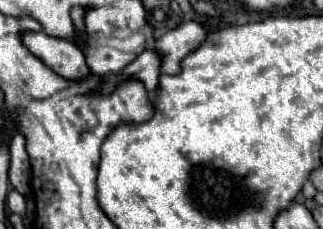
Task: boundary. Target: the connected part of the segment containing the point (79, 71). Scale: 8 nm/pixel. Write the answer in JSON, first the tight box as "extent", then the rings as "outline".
{"extent":[22,31,90,79],"outline":[[[44,31],[24,33],[22,41],[38,59],[42,59],[60,77],[64,79],[90,77],[84,53],[74,43],[58,37],[48,37]]]}

